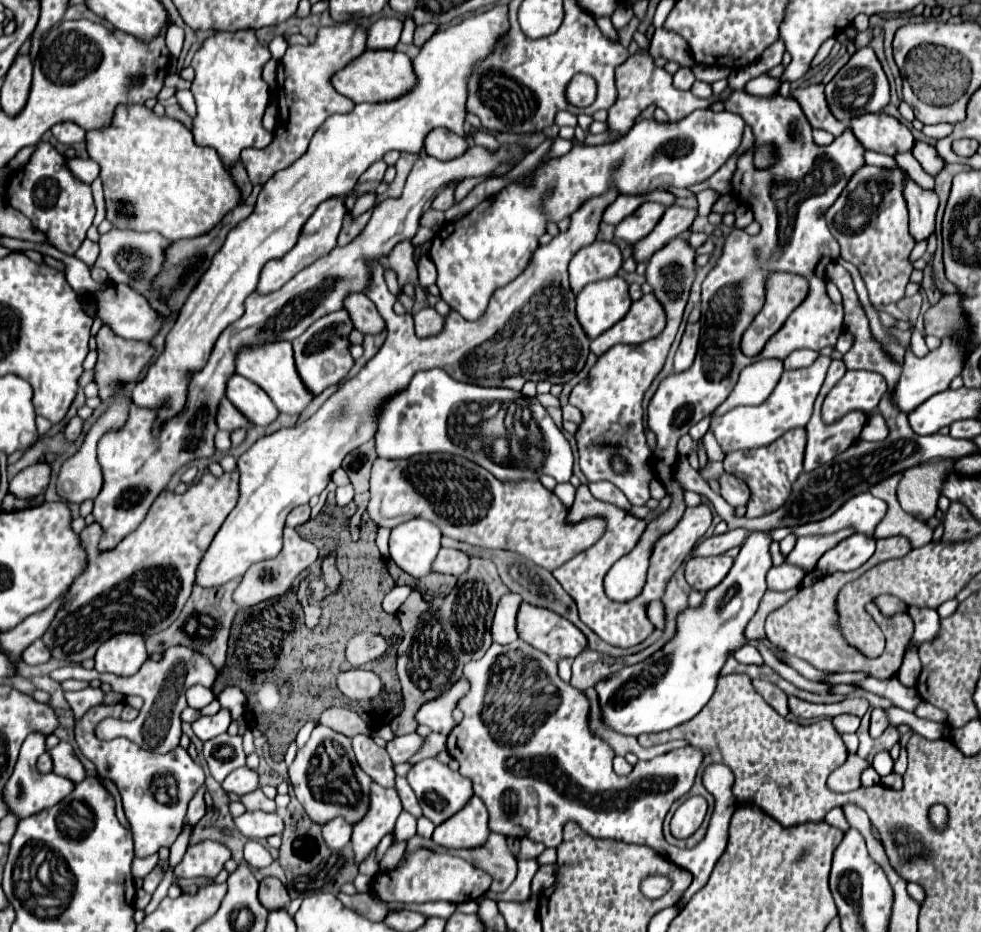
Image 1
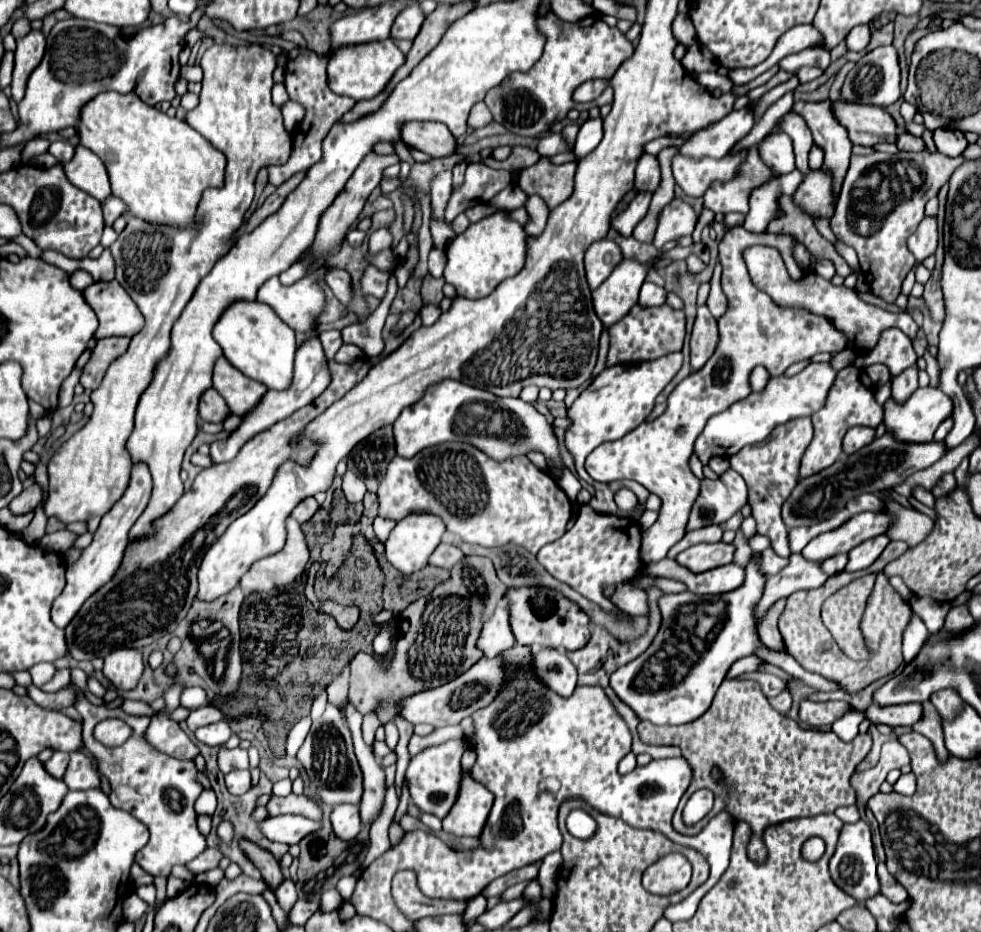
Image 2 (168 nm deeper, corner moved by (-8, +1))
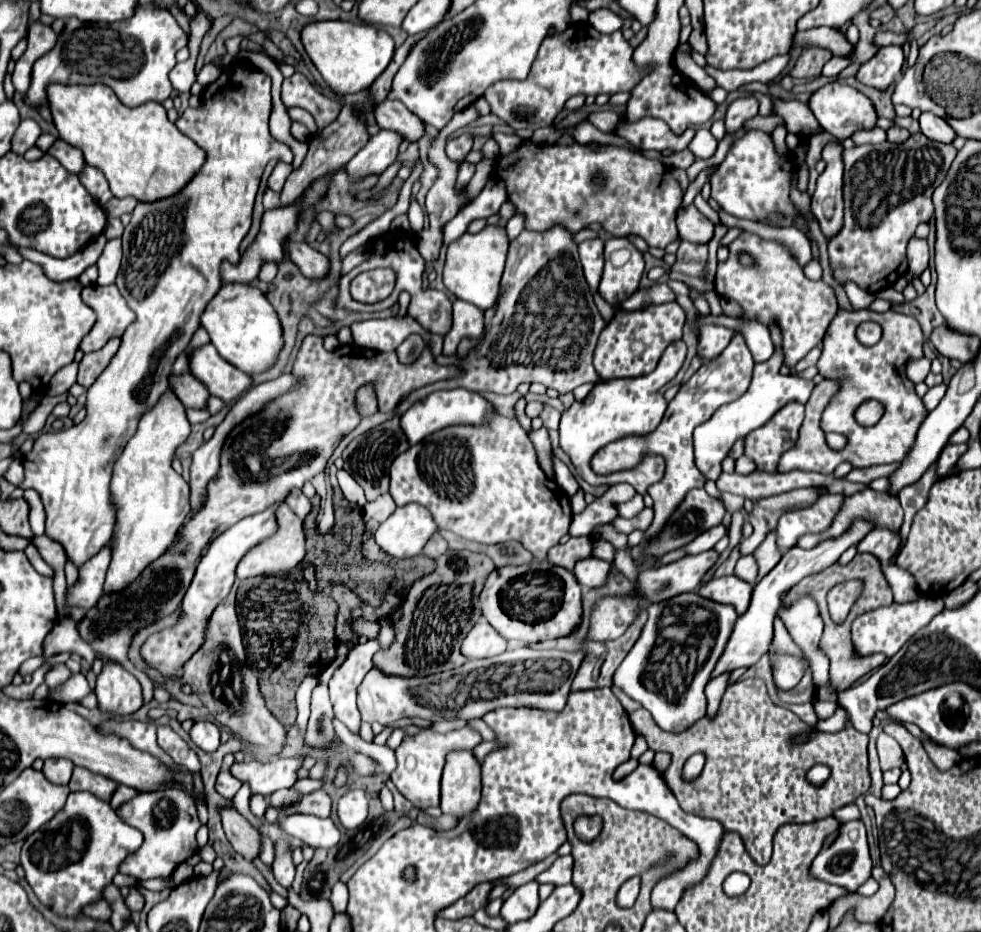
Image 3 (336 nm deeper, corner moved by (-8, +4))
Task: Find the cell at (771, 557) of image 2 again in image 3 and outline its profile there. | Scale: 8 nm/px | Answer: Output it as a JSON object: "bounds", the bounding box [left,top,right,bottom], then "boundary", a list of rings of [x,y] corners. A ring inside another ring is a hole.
{"bounds":[734,556,758,584],"boundary":[[[742,556],[742,558],[738,560],[738,564],[736,564],[734,576],[738,576],[740,580],[752,584],[754,578],[756,578],[756,574],[758,574],[758,564],[756,564],[756,560],[754,560],[752,556]]]}

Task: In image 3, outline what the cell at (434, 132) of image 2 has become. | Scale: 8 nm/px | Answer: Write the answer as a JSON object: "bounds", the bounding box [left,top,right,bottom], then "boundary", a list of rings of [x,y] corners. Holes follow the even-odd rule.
{"bounds":[374,100,424,142],"boundary":[[[398,100],[378,102],[378,106],[374,106],[374,118],[380,128],[396,130],[410,142],[416,142],[418,138],[424,136],[422,120],[410,114],[410,110],[406,110],[406,106],[402,106],[402,102]]]}

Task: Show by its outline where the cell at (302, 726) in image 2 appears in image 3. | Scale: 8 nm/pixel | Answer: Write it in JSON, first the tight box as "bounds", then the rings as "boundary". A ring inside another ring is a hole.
{"bounds":[296,676,316,730],"boundary":[[[306,676],[296,690],[296,704],[298,704],[298,720],[296,722],[300,724],[302,730],[306,728],[306,722],[308,722],[308,716],[310,716],[310,694],[312,694],[314,686],[316,686],[316,678]]]}

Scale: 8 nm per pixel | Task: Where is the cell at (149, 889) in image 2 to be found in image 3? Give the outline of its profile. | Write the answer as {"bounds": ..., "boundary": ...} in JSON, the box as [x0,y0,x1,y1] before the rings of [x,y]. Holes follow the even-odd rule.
{"bounds":[124,888,144,912],"boundary":[[[132,888],[132,890],[130,890],[130,894],[126,896],[126,900],[124,900],[124,902],[126,902],[126,906],[128,906],[128,910],[130,910],[130,912],[140,912],[140,910],[142,910],[142,906],[144,906],[144,898],[140,896],[140,892],[138,892],[136,888]]]}

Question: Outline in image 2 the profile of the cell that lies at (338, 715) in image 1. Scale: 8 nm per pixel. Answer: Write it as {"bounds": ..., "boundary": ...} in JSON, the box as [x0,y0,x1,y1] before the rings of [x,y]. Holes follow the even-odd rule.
{"bounds":[328,555,508,723],"boundary":[[[468,555],[458,565],[454,565],[450,573],[452,577],[440,583],[428,597],[416,599],[400,613],[400,639],[394,661],[388,669],[382,669],[378,663],[364,663],[360,657],[354,657],[354,661],[343,669],[342,675],[328,685],[328,701],[340,709],[343,719],[346,719],[343,707],[348,702],[349,681],[350,703],[362,715],[378,713],[378,719],[388,723],[396,717],[396,703],[400,703],[404,697],[446,685],[484,657],[484,653],[478,649],[482,625],[492,617],[508,587],[498,581],[496,569],[488,557]]]}

